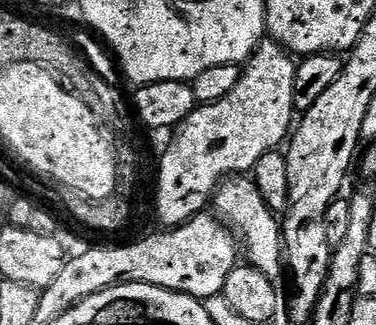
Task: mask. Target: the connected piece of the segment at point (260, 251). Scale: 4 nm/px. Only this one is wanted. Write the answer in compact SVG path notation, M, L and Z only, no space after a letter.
M229 177L222 182L215 192L211 203L212 210L218 219L233 232L243 244L243 251L249 254L248 262L255 269L274 281L283 275L283 240L281 223L278 216L270 211L263 201L259 189L249 177Z

